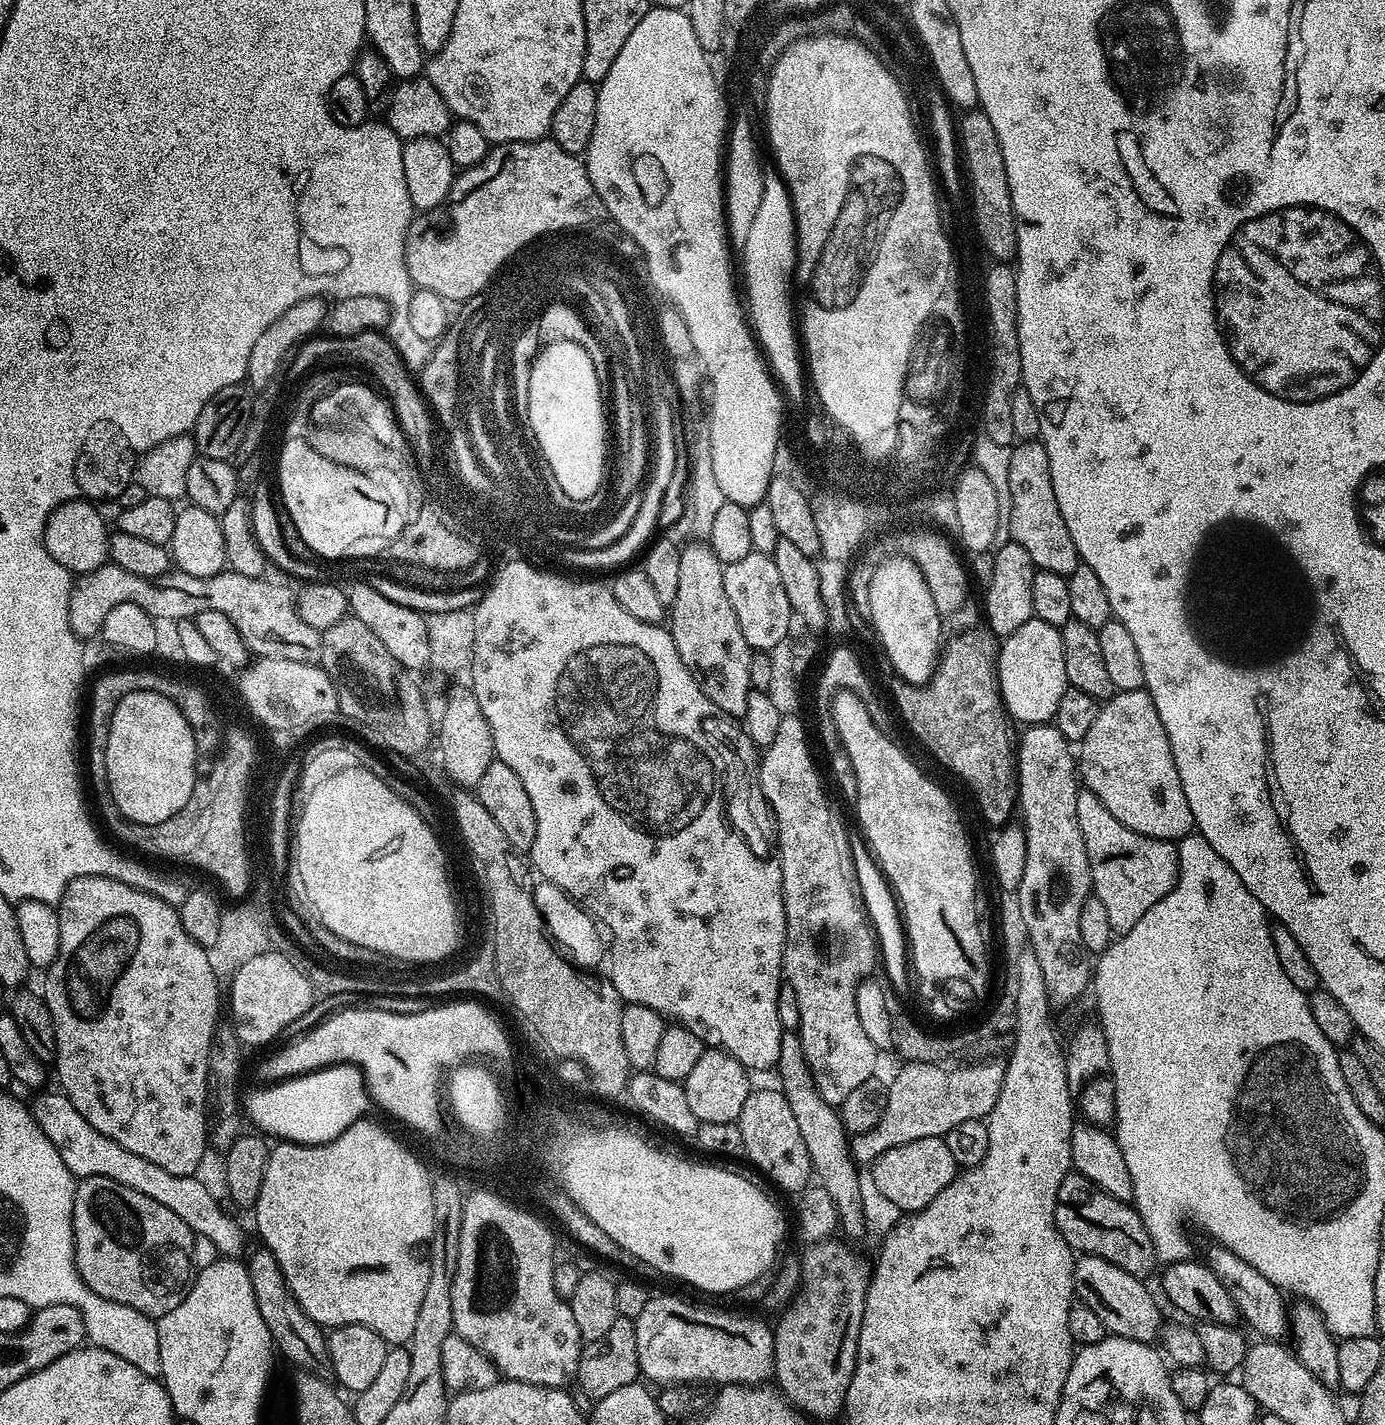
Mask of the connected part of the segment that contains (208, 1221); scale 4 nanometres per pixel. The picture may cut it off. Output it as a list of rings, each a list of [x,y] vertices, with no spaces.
[[[41,1091],[37,1095],[41,1096],[31,1101],[32,1116],[38,1122],[42,1134],[54,1142],[54,1150],[62,1154],[62,1162],[66,1162],[66,1170],[70,1170],[73,1177],[101,1176],[122,1182],[122,1186],[130,1186],[138,1190],[138,1194],[146,1194],[146,1198],[154,1198],[154,1202],[162,1202],[166,1210],[174,1210],[174,1214],[178,1214],[178,1218],[182,1218],[182,1222],[186,1222],[195,1235],[210,1238],[221,1257],[240,1258],[245,1255],[243,1230],[236,1225],[234,1217],[227,1216],[220,1209],[219,1202],[212,1197],[211,1190],[200,1178],[169,1174],[162,1170],[162,1166],[154,1166],[154,1162],[126,1150],[126,1146],[118,1146],[118,1142],[106,1138],[106,1134],[98,1134],[98,1130],[94,1130],[94,1126],[90,1126],[90,1122],[86,1122],[78,1110],[74,1110],[63,1091],[48,1091]]]

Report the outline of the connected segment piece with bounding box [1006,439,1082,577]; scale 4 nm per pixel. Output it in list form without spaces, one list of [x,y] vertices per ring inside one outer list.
[[[1039,439],[1017,443],[1010,454],[1010,506],[1006,510],[1006,522],[1010,526],[1012,543],[1022,546],[1026,554],[1030,554],[1033,565],[1039,570],[1050,570],[1054,574],[1069,576],[1079,564],[1081,558],[1074,546],[1074,538],[1070,538],[1070,530],[1066,530],[1066,522],[1062,522],[1062,510],[1058,506],[1058,498],[1054,498],[1054,482],[1050,478],[1050,458],[1046,458],[1046,450]]]

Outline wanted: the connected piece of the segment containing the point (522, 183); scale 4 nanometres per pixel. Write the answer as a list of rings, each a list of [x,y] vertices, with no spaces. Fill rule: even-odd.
[[[550,138],[489,147],[486,158],[482,158],[480,164],[465,168],[457,175],[444,203],[428,212],[420,212],[413,219],[404,243],[406,270],[416,288],[433,291],[443,301],[451,302],[456,296],[466,296],[474,286],[483,283],[488,273],[517,244],[524,243],[546,228],[558,228],[563,224],[591,219],[599,211],[599,201],[596,192],[592,190],[585,161],[579,155],[562,150],[562,146]],[[552,196],[560,199],[553,202],[550,211],[547,204]]]

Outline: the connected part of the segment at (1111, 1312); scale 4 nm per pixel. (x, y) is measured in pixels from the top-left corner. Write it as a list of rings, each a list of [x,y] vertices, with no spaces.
[[[1077,1255],[1072,1269],[1074,1292],[1079,1303],[1090,1306],[1098,1318],[1102,1318],[1105,1333],[1122,1338],[1137,1340],[1143,1344],[1152,1344],[1162,1328],[1160,1312],[1156,1309],[1156,1300],[1148,1293],[1143,1279],[1132,1276],[1126,1270],[1114,1266],[1097,1256]]]

